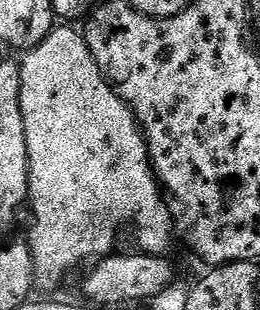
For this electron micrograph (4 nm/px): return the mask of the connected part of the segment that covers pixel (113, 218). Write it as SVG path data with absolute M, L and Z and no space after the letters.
M54 26L53 30L39 46L31 51L24 52L20 60L21 69L21 113L25 122L27 133L27 157L29 158L29 199L31 207L33 203L33 232L27 236L29 252L33 254L33 273L38 284L57 283L68 271L76 269L80 263L88 264L97 261L106 253L112 252L117 243L117 234L132 221L136 215L141 215L141 227L145 232L141 235L142 248L147 249L150 255L164 256L169 247L169 231L171 235L171 212L167 200L158 184L157 176L153 173L153 167L149 164L149 147L145 143L145 136L141 133L141 126L133 115L133 111L122 101L113 86L105 80L105 75L95 65L95 57L91 57L89 46L84 34L80 30L72 31L72 26Z

